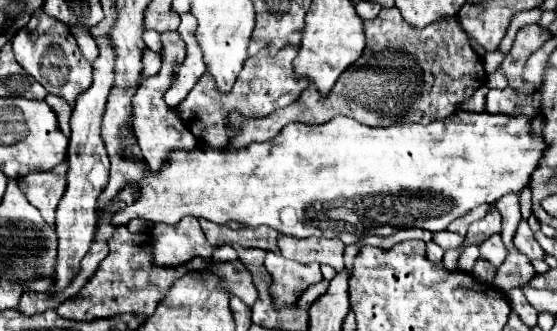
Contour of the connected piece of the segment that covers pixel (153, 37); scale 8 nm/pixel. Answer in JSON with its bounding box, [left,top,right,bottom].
[142,30,162,53]

